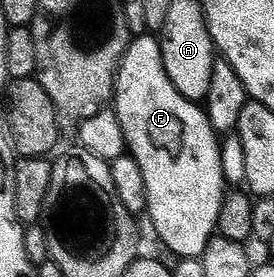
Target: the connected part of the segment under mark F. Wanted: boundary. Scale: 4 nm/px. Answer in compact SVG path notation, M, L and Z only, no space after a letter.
M153 33L135 37L130 43L118 68L112 102L126 133L129 153L140 164L140 172L144 172L144 188L148 188L148 219L159 240L172 253L179 254L179 259L201 259L206 245L218 229L218 217L227 193L226 174L222 171L222 146L218 143L220 135L212 128L205 109L199 103L180 96L176 84L168 80L168 72L162 63L162 44Z

